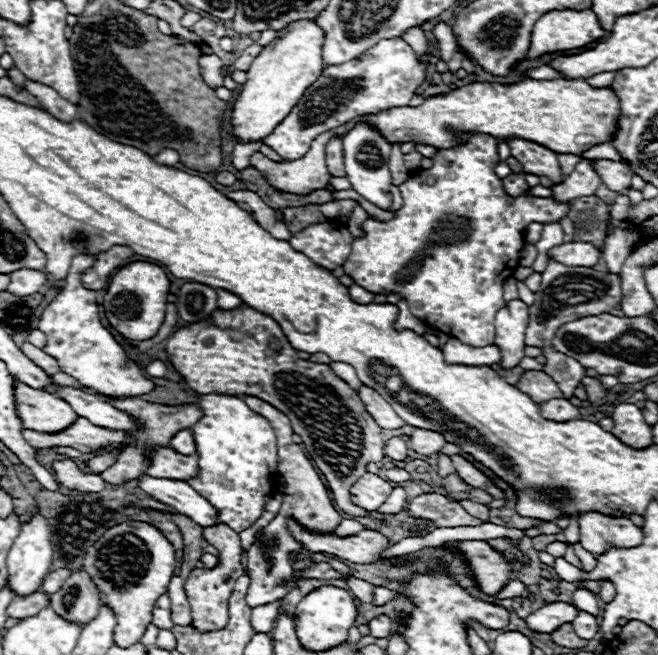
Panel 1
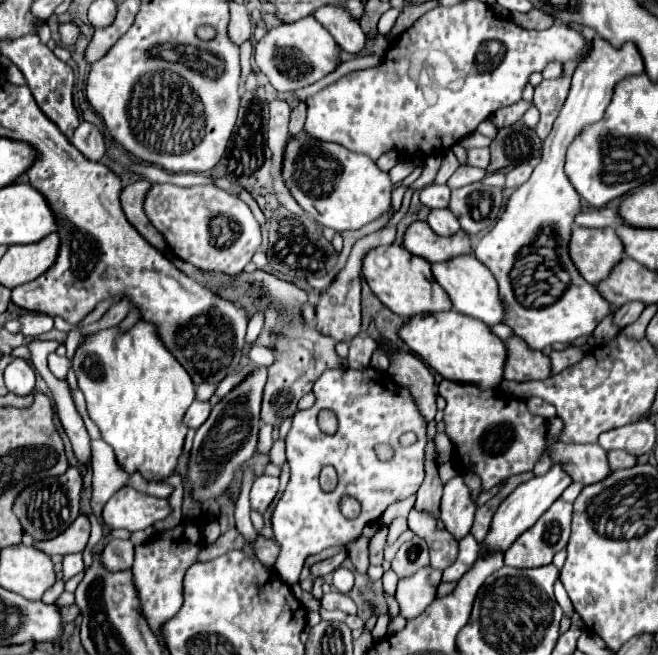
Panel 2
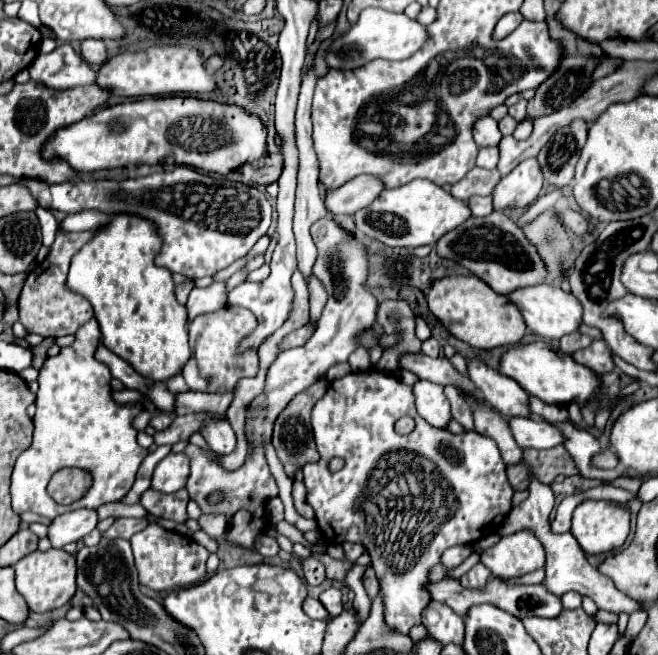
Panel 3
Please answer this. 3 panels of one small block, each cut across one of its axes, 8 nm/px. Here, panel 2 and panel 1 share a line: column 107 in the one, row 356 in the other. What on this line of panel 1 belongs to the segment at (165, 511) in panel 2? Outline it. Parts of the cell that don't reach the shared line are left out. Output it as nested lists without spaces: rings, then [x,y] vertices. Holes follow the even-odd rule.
[[[510,300],[496,314],[496,338],[494,344],[502,348],[504,368],[518,366],[524,358],[524,330],[528,326],[530,314],[528,306],[522,300]]]

